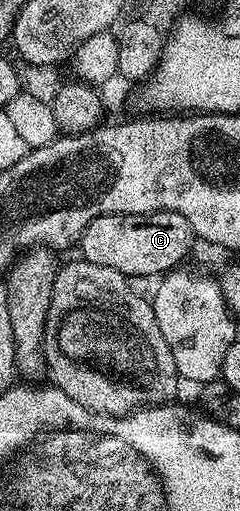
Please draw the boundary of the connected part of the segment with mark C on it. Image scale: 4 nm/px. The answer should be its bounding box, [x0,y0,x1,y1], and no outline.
[77,212,193,278]

